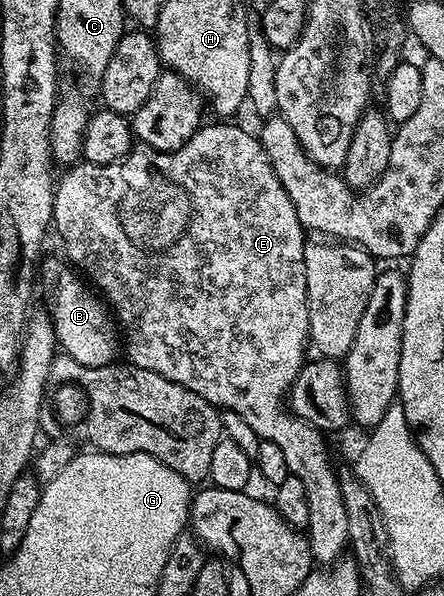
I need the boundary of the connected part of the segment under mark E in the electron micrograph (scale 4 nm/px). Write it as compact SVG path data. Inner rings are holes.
M234 123L218 124L222 125L203 124L198 132L192 135L192 139L184 143L184 147L171 153L138 147L130 156L123 157L116 163L94 165L91 161L83 160L69 166L63 172L66 173L63 177L61 174L54 190L52 229L53 232L58 232L58 237L66 248L67 259L75 265L73 268L101 294L112 310L117 328L124 338L124 353L130 356L127 357L129 364L156 371L156 375L164 375L164 379L180 383L180 387L188 387L188 391L196 391L196 395L208 399L208 403L212 403L219 410L236 411L236 415L240 415L248 423L248 427L256 431L259 439L276 443L276 447L284 451L284 460L288 463L290 476L300 479L300 483L304 483L304 491L308 494L308 523L305 532L310 539L310 550L319 566L329 567L348 549L348 511L344 511L344 499L340 495L339 470L334 469L333 463L330 462L330 449L322 438L325 437L323 430L295 417L286 402L292 383L307 360L306 349L308 350L310 345L308 291L304 271L304 251L308 237L296 215L296 207L292 205L288 191L276 175L261 140L238 125L230 125Z

